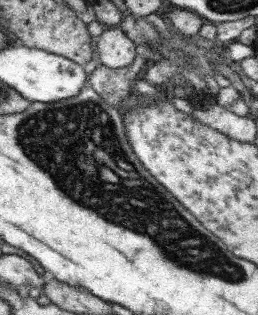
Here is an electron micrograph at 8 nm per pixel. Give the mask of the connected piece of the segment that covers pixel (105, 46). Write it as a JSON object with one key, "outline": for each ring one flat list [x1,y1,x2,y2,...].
{"outline":[[119,27,102,31,96,38,96,51,100,63,109,68,125,68,136,64,136,45]]}

